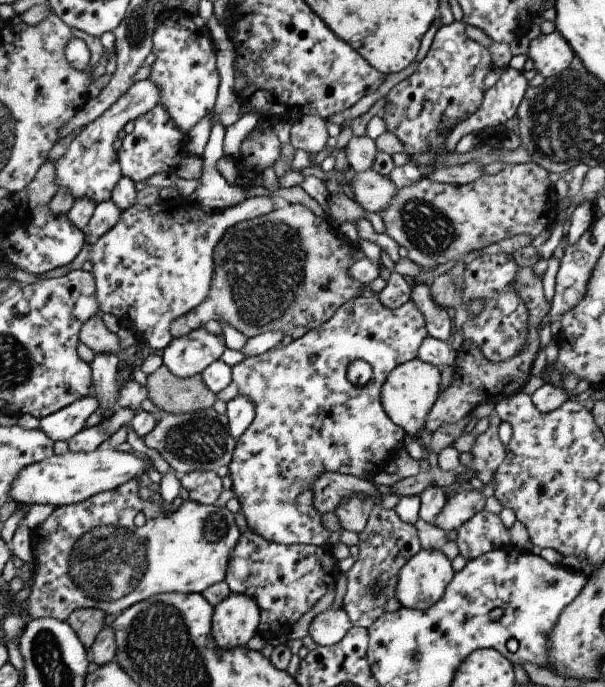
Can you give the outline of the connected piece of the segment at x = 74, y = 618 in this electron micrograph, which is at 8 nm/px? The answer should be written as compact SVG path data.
M89 608L74 610L72 614L69 614L66 622L73 628L82 644L88 649L91 648L96 636L109 620L104 611Z

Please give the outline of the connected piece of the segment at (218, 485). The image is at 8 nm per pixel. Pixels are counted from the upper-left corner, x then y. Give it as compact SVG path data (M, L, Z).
M192 471L179 477L184 496L205 505L214 504L223 491L222 479L214 471Z

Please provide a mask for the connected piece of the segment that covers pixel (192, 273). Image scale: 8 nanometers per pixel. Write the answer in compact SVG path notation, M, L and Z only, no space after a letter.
M182 197L170 199L167 202L154 203L151 207L134 203L121 214L120 220L111 229L108 229L106 234L103 234L98 240L95 240L92 243L92 249L89 250L89 260L93 264L91 272L95 278L96 298L98 299L99 312L101 314L112 314L112 316L116 316L122 328L131 328L137 333L137 340L140 344L144 342L144 344L147 343L148 346L151 346L154 350L164 350L173 339L172 333L170 332L172 321L176 320L179 316L190 312L203 300L206 300L214 272L214 249L219 243L219 240L224 236L224 233L239 222L268 214L270 211L274 210L274 208L278 208L280 204L282 204L281 200L276 198L248 197L245 201L242 201L235 207L228 207L221 211L207 213L198 208L196 204L192 204L190 200L185 200Z

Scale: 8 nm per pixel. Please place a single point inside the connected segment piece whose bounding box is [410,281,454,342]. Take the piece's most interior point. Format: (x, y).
(437, 321)

